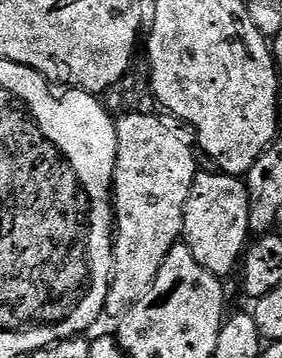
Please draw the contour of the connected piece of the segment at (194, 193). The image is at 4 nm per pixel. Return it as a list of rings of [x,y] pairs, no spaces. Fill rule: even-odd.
[[[198,171],[186,201],[182,241],[207,271],[225,278],[238,267],[245,252],[251,229],[246,183],[236,175]]]

